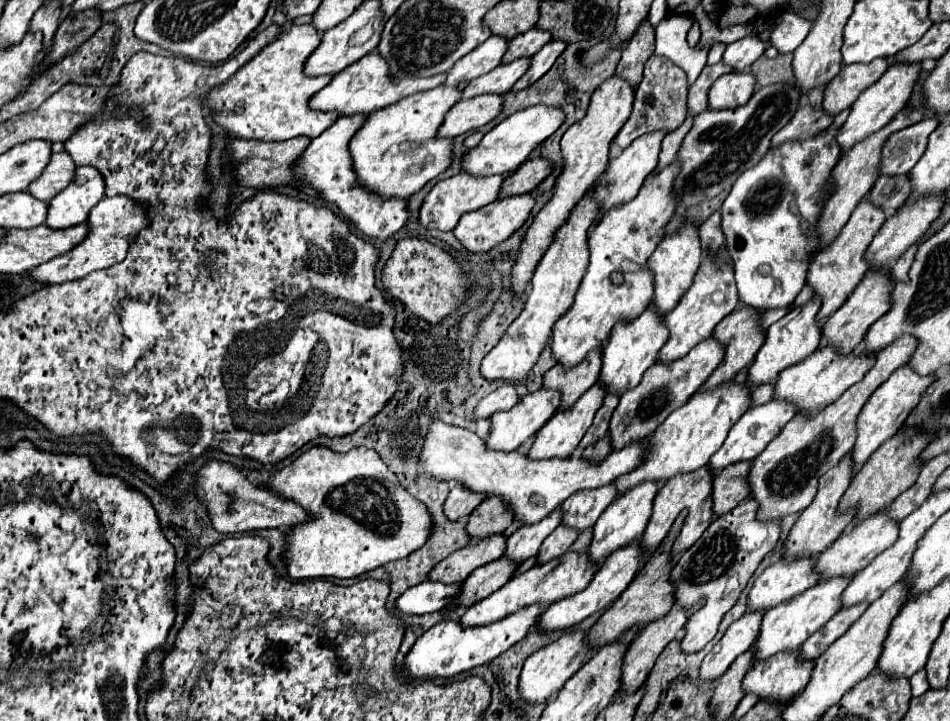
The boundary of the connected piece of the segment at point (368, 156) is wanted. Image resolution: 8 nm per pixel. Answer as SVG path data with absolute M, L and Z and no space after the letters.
M442 85L432 91L414 93L396 105L370 113L364 127L350 141L360 185L382 197L410 197L428 181L444 173L454 161L454 139L442 139L438 137L438 131L448 109L460 99L458 87Z

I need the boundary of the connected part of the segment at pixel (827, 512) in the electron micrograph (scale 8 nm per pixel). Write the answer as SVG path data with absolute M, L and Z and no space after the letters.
M848 455L844 457L844 461L840 461L840 465L836 465L832 471L824 473L824 477L820 477L820 487L818 487L818 495L816 499L802 511L800 519L794 523L788 539L786 539L786 551L784 555L792 557L800 557L800 555L820 555L824 549L828 549L836 537L840 537L846 527L852 523L852 513L844 513L844 517L836 517L836 505L840 503L842 493L848 489L850 481L852 481L854 473L852 473L852 461L848 461Z

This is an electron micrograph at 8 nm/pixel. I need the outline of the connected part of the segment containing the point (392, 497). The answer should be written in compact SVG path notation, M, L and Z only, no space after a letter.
M314 447L310 451L306 451L304 455L300 455L294 463L290 463L288 467L284 467L282 471L276 471L272 475L272 483L270 483L270 489L284 495L286 499L292 499L296 503L300 503L308 513L312 513L312 521L308 523L302 523L302 525L296 525L294 529L288 531L288 551L286 551L286 567L288 567L288 575L292 579L318 579L318 577L336 577L336 579L350 579L350 577L358 577L362 573L368 573L384 563L390 563L390 561L396 561L396 559L402 559L402 557L408 557L412 551L420 549L428 537L432 535L432 517L430 517L430 511L426 509L426 505L418 499L414 499L396 479L396 475L384 465L384 461L380 459L380 455L372 449L366 449L366 447L358 447L358 449L352 449L350 453L334 453L326 447Z

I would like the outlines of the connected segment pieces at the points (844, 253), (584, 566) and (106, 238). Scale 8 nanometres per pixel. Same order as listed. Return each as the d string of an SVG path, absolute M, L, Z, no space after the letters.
M864 197L854 209L850 221L840 231L840 235L814 257L808 271L808 285L814 287L816 295L822 299L822 309L818 313L822 321L842 307L842 303L848 299L848 295L858 287L858 283L866 275L868 265L864 265L864 249L868 249L868 241L872 241L872 237L876 235L876 229L880 229L884 221L886 221L884 211L876 209L876 205L872 205L868 197Z
M568 551L544 565L536 565L526 573L516 575L514 579L510 579L502 589L498 589L496 593L492 593L490 597L474 603L472 607L468 607L468 611L460 617L462 625L488 625L494 621L500 621L502 617L528 607L532 603L538 605L552 605L556 601L560 601L562 597L568 597L572 593L578 593L580 589L584 589L594 573L598 571L598 565L592 565L592 561L588 561L588 553L576 553L576 551Z
M116 195L116 197L104 197L90 213L88 217L88 235L84 237L82 243L78 243L76 247L72 247L68 253L58 255L38 267L34 267L32 271L28 271L28 277L36 283L44 283L44 285L56 285L56 283L66 283L66 281L74 281L74 279L82 279L92 271L98 269L106 269L114 263L120 263L126 257L126 251L130 247L130 241L136 237L136 233L140 229L144 229L148 225L148 215L144 213L146 207L124 197L124 195Z

